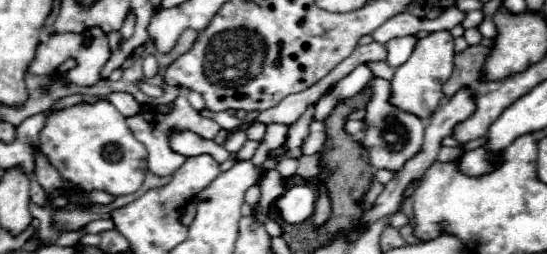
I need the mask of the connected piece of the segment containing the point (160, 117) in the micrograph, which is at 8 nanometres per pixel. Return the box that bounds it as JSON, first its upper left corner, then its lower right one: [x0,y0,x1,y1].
[126,99,220,177]

